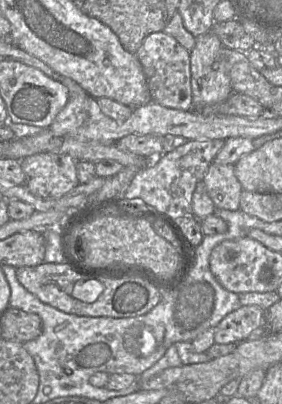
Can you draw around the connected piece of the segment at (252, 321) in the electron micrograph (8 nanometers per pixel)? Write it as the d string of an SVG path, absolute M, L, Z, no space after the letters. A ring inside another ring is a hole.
M241 305L227 314L214 329L214 341L219 344L239 343L255 334L264 335L264 311L257 306Z

